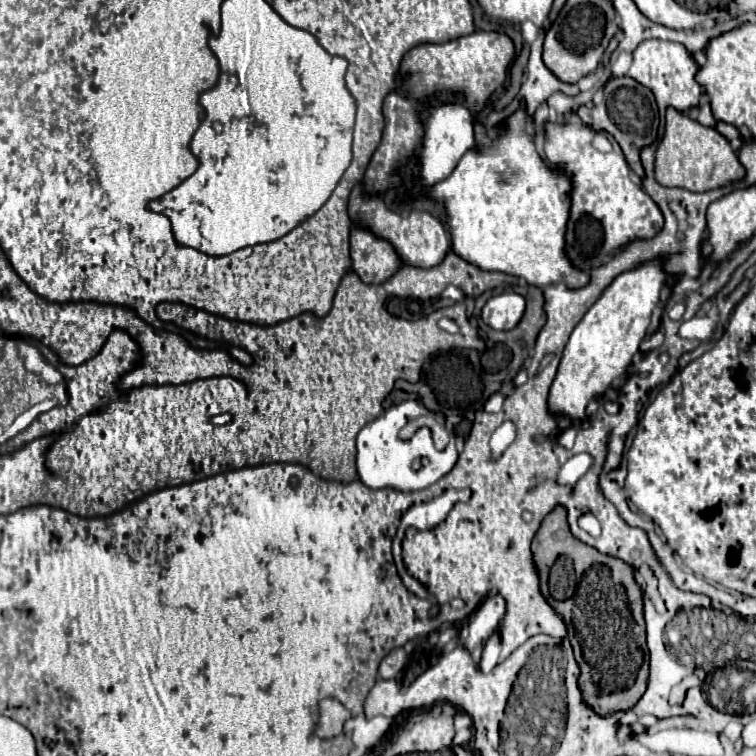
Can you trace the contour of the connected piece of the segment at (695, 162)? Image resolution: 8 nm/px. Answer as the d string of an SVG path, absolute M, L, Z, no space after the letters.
M668 109L666 111L666 131L664 137L656 149L656 181L664 187L682 187L688 191L710 191L728 183L734 183L738 179L744 177L744 167L738 161L738 155L734 153L734 149L730 147L730 143L726 141L724 135L720 135L714 127L704 127L698 121L686 117L684 113L676 111L676 109Z

